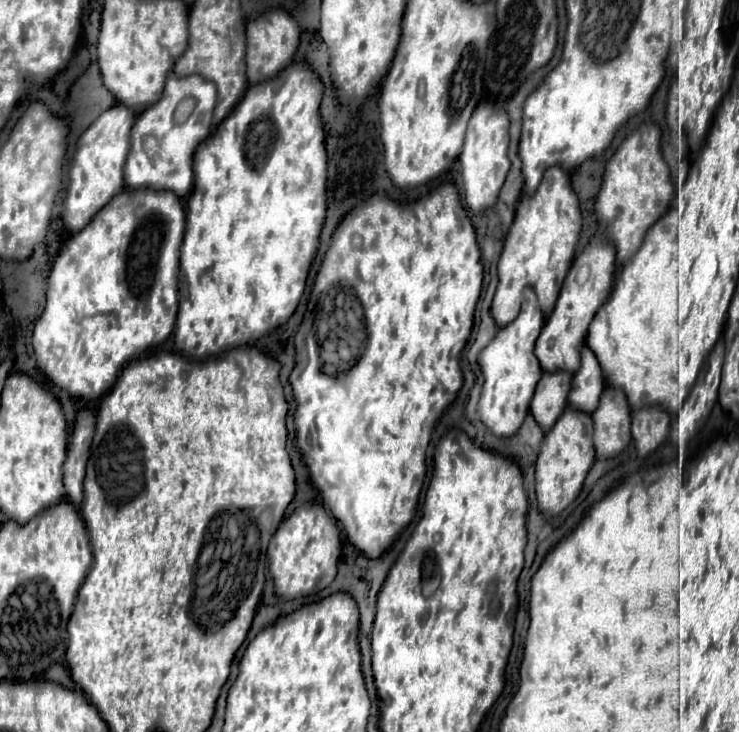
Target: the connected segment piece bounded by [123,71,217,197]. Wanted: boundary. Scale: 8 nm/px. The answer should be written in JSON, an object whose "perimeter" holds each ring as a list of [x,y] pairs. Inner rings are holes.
{"perimeter":[[[171,71],[167,75],[161,99],[157,103],[149,105],[147,109],[143,109],[137,115],[137,121],[131,129],[131,149],[129,149],[125,167],[123,167],[125,185],[131,187],[131,189],[139,189],[139,187],[167,189],[167,191],[173,191],[179,197],[187,195],[189,187],[193,185],[191,157],[193,157],[193,151],[195,151],[197,143],[201,143],[201,139],[209,137],[209,133],[211,133],[211,117],[213,117],[213,109],[215,109],[215,99],[217,99],[215,87],[205,77],[201,77],[201,75],[177,77]],[[187,97],[195,99],[195,109],[183,123],[177,123],[177,119],[175,119],[177,105]],[[145,135],[153,135],[159,143],[159,153],[155,157],[149,157],[143,151],[141,143],[143,143]]]}

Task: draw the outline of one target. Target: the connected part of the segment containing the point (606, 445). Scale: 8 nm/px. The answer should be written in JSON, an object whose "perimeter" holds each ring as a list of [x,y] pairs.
{"perimeter":[[[603,389],[599,407],[593,413],[593,423],[597,457],[613,457],[625,449],[625,445],[631,441],[631,407],[621,389]]]}

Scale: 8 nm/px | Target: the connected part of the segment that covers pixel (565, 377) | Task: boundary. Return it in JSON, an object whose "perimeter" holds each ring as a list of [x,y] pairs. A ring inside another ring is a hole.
{"perimeter":[[[545,371],[541,381],[537,383],[531,401],[531,413],[541,427],[549,427],[549,423],[553,423],[557,415],[561,415],[561,407],[565,407],[567,403],[571,377],[573,375],[569,371]]]}

